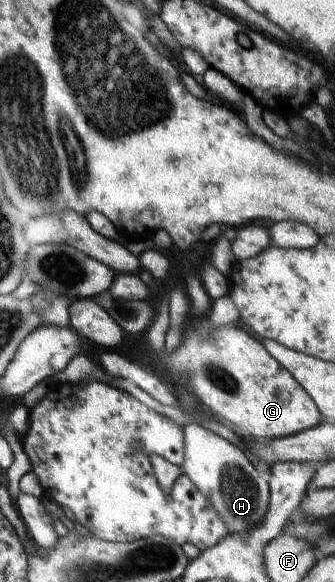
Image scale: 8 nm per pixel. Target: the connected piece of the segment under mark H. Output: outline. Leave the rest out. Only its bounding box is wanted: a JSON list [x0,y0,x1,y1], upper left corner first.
[183,423,270,533]

